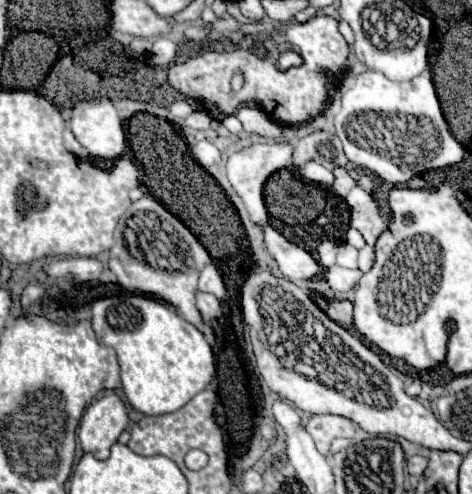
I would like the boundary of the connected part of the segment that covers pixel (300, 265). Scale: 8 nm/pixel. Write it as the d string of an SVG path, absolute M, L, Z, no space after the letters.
M265 227L263 237L267 243L269 253L275 257L281 273L289 279L313 279L319 273L319 263L299 245L287 241L281 233L275 229Z

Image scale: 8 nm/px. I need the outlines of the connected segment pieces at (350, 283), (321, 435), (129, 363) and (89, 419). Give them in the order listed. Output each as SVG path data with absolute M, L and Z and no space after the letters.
M334 265L325 270L325 279L334 293L351 293L354 297L355 283L361 277L360 269L346 269Z
M311 415L305 431L313 437L317 449L321 453L327 453L329 445L337 437L347 437L351 439L357 431L355 423L349 421L347 417L337 417L337 415Z
M105 297L91 303L91 325L97 335L97 341L105 347L115 349L119 361L119 375L121 375L121 389L125 399L133 409L143 415L167 415L181 409L189 403L199 391L203 391L209 381L215 377L215 359L209 343L205 341L203 333L181 319L169 305L147 299L147 297Z
M115 393L91 403L79 421L77 433L83 453L91 453L101 461L107 459L111 445L117 441L127 423L127 409Z

